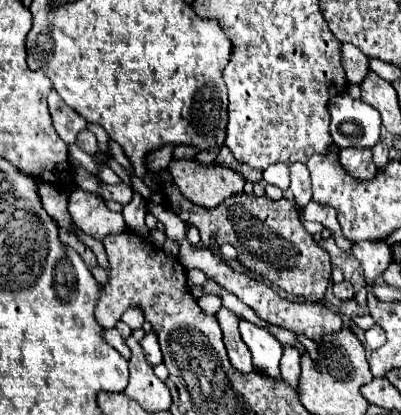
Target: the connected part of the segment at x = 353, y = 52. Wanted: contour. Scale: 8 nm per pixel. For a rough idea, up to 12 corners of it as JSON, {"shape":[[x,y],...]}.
{"shape":[[342,45],[348,83],[368,75],[368,57],[354,45]]}

